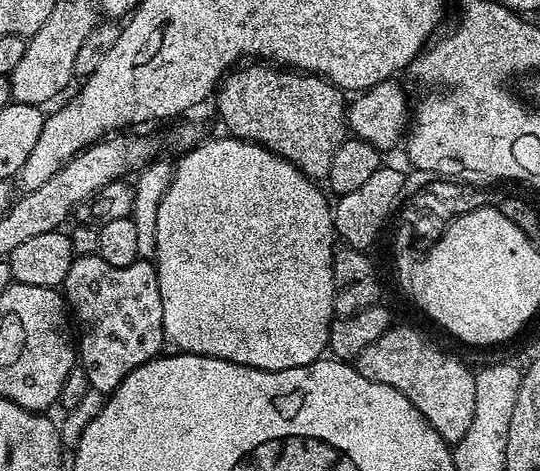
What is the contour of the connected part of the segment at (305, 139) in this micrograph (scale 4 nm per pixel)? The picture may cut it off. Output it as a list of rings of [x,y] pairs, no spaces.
[[[244,63],[224,74],[214,102],[228,128],[225,129],[227,136],[253,141],[269,149],[320,183],[327,178],[334,153],[350,133],[344,97],[341,90],[314,73],[302,73],[271,63]]]

